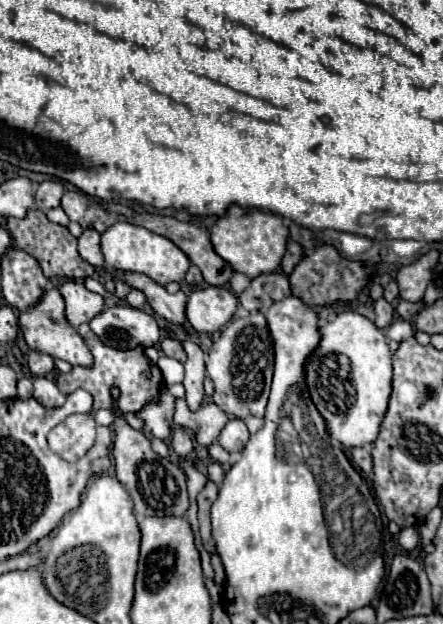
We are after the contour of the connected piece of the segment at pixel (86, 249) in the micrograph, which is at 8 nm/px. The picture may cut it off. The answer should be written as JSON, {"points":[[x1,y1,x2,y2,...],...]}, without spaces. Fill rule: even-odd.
{"points":[[86,229,78,237,78,251,80,251,80,257,86,259,90,265,94,265,96,269,102,269,104,257,100,251,100,233,96,229]]}

